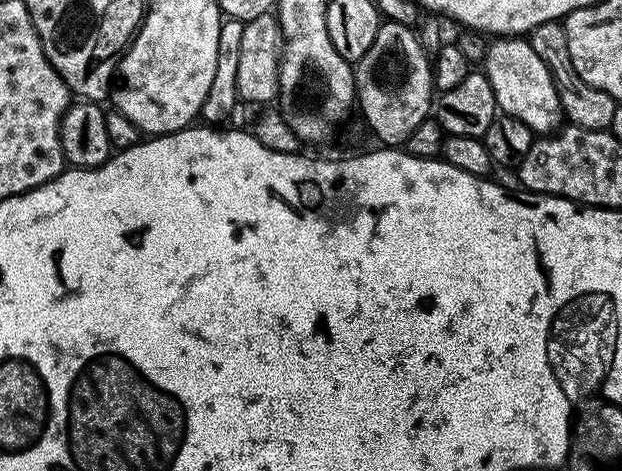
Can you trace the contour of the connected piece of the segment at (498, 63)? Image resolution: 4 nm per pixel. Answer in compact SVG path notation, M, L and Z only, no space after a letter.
M500 36L489 41L482 72L490 80L490 88L494 88L497 107L503 113L522 120L522 124L532 129L533 135L547 136L561 125L562 111L556 86L546 64L542 64L527 37Z

